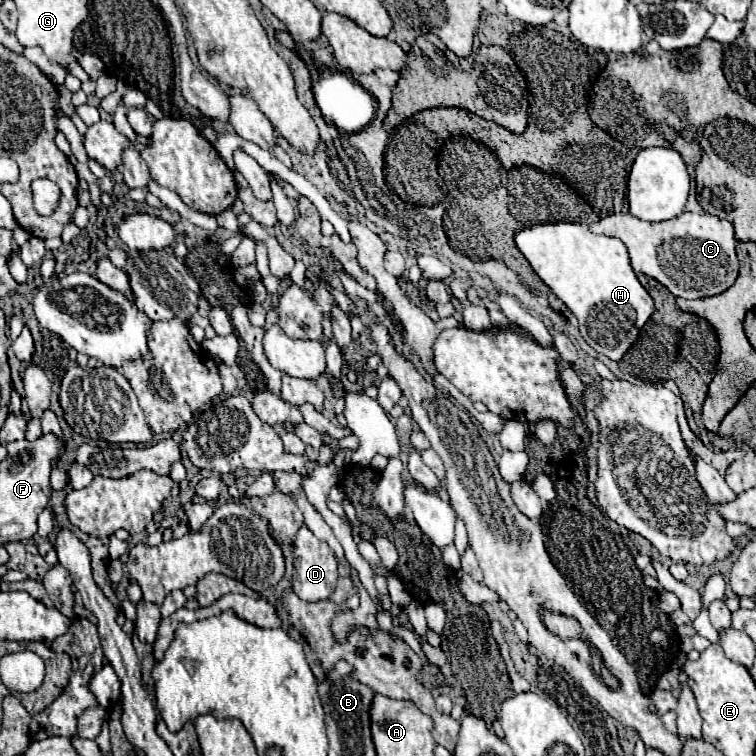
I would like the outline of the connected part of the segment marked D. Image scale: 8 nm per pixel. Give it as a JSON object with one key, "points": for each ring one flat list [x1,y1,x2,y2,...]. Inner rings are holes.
{"points":[[303,526,299,532,297,532,297,538,295,538,295,560,293,560,293,566,295,566,295,574,293,574,293,590,295,594,303,600,303,602,319,602,319,600,327,600,335,588,337,588,337,558,333,554,333,550,327,546,327,542,319,540,313,536,313,532]]}

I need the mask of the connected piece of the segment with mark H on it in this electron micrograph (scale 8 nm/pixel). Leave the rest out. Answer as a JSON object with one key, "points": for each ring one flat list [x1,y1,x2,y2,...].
{"points":[[557,222,557,224,539,224,527,230,517,232,515,236,517,248,527,258,531,268,537,276,553,290,553,294,565,302,565,306,579,318,579,330,583,340,597,352,605,354,611,360,621,360,627,348,635,342,639,330,653,314,653,298,637,280,631,264,627,246,619,238,597,236,589,230,587,224,571,224,571,222]]}

